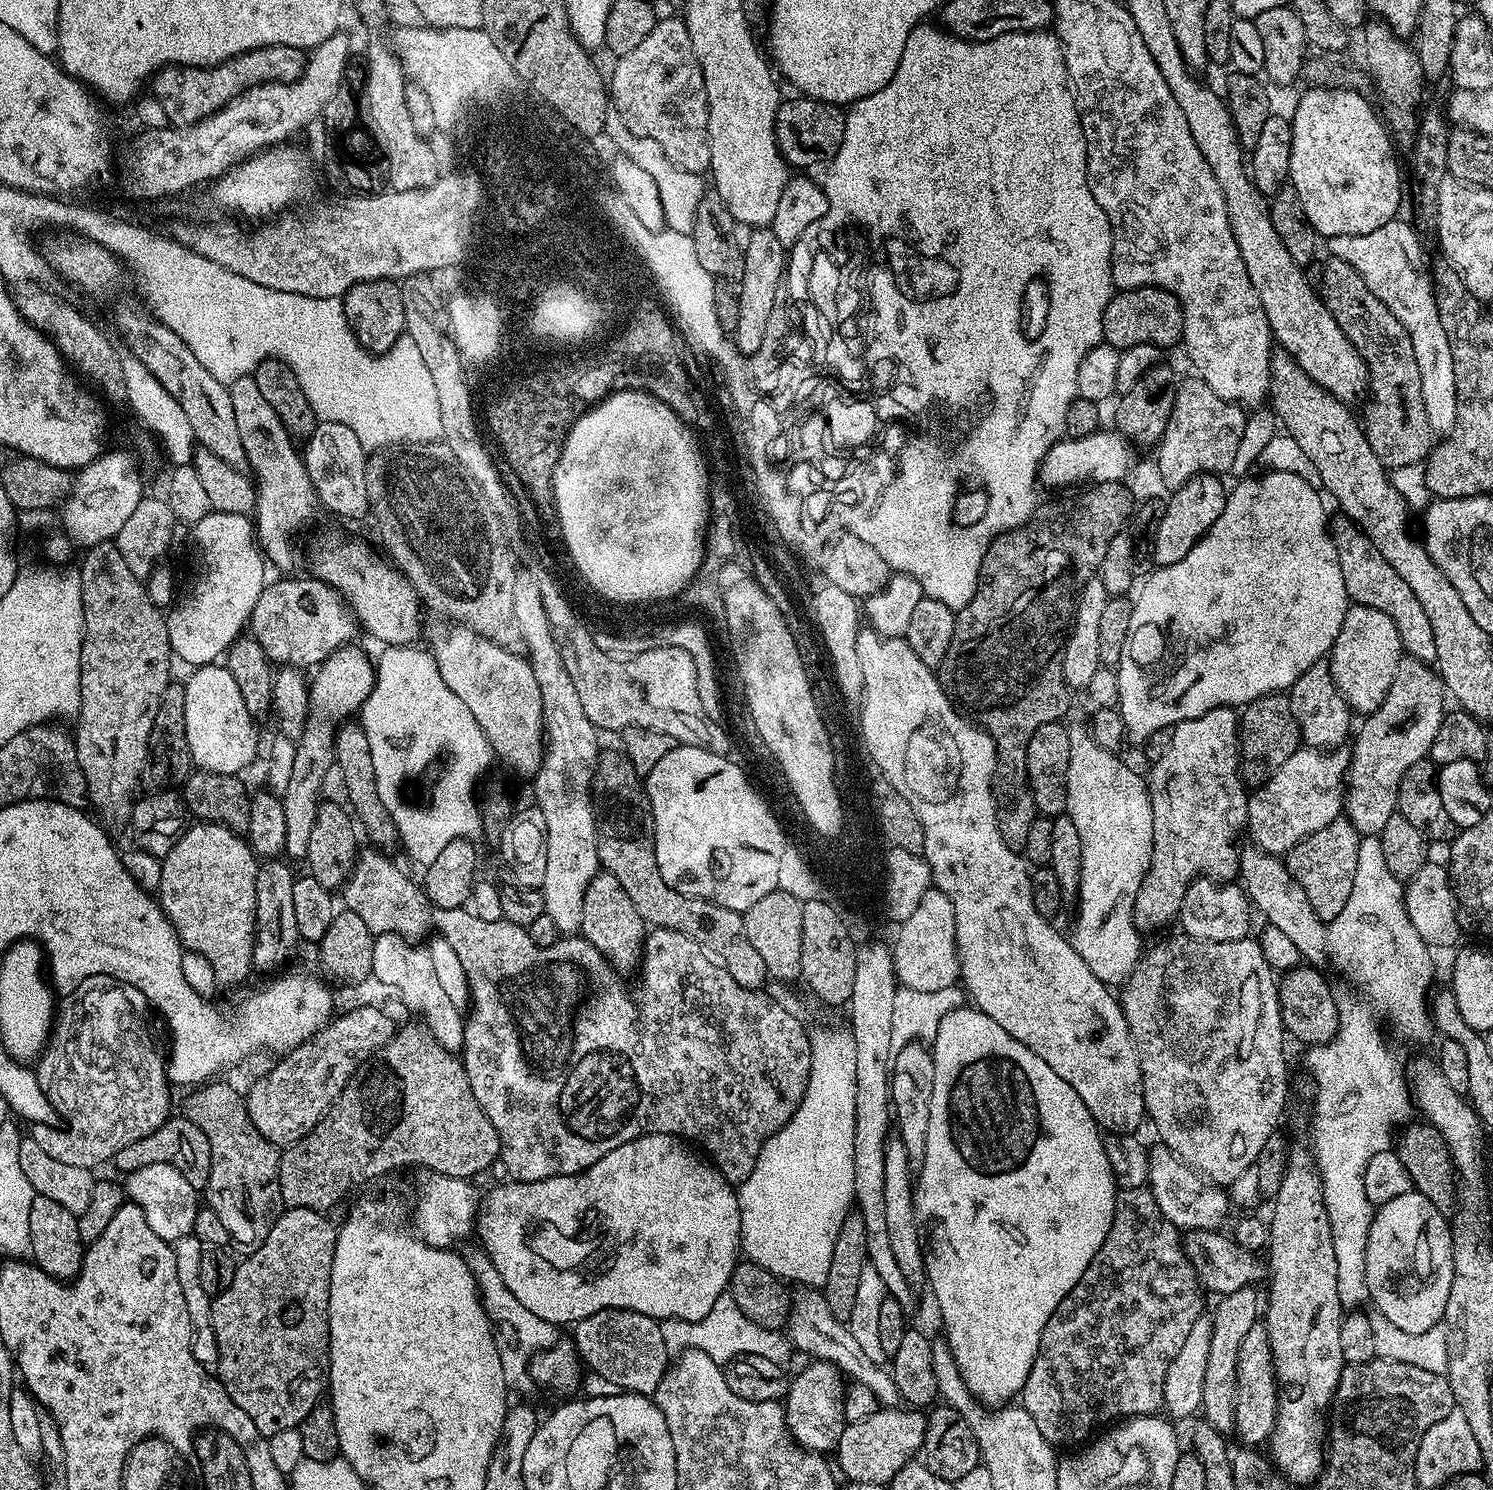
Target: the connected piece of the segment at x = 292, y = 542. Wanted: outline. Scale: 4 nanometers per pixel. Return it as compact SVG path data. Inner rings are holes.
M255 375L239 376L230 384L228 393L230 402L234 405L234 419L238 426L238 435L242 437L242 450L246 450L248 465L256 485L256 511L254 513L254 527L260 551L264 553L267 563L276 568L281 568L281 573L288 574L292 567L300 560L300 552L296 549L296 535L311 522L316 516L316 511L321 511L322 505L316 493L314 482L310 482L310 474L304 465L304 457L298 451L293 437L288 435L286 426L282 426L282 418L274 414L270 402L262 390L258 390Z

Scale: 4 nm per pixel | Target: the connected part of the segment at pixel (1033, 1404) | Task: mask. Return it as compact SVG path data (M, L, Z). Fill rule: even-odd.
M1146 1186L1119 1189L1116 1194L1116 1209L1114 1210L1114 1222L1110 1226L1110 1234L1106 1234L1106 1242L1102 1242L1102 1246L1098 1250L1098 1254L1094 1254L1090 1266L1086 1266L1086 1274L1082 1274L1082 1278L1074 1286L1074 1290L1070 1290L1070 1294L1066 1294L1066 1298L1062 1298L1058 1310L1054 1310L1054 1314L1050 1314L1050 1322L1046 1322L1046 1330L1042 1330L1034 1366L1024 1383L1022 1407L1030 1414L1030 1418L1034 1418L1038 1430L1042 1430L1042 1438L1046 1438L1053 1446L1076 1443L1079 1445L1081 1442L1087 1441L1097 1430L1103 1429L1113 1422L1120 1422L1134 1416L1151 1416L1159 1413L1164 1407L1166 1370L1170 1370L1170 1362L1174 1362L1174 1354L1178 1354L1178 1350L1182 1350L1182 1342L1186 1342L1190 1329L1194 1327L1194 1322L1198 1322L1198 1318L1205 1311L1204 1296L1206 1297L1206 1292L1200 1279L1196 1276L1196 1267L1190 1263L1188 1255L1184 1252L1181 1229L1175 1228L1166 1218L1166 1214L1162 1214L1162 1210L1158 1210L1158 1202L1154 1202L1152 1191Z

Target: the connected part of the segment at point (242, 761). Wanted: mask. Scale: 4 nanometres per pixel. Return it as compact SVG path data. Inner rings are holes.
M218 662L204 664L195 667L191 672L193 673L189 680L185 681L184 693L186 694L186 738L192 763L201 771L239 775L258 754L258 732L254 726L253 713L247 710L246 702L239 693L238 682L231 677L227 665Z

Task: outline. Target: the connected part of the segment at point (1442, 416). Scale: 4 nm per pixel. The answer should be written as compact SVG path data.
M1397 218L1386 226L1378 226L1378 230L1370 230L1370 234L1329 236L1326 244L1335 259L1350 262L1350 266L1358 270L1362 282L1366 282L1369 290L1388 307L1390 314L1402 322L1414 346L1414 362L1418 362L1426 418L1433 433L1443 438L1456 425L1458 394L1454 386L1454 358L1450 354L1450 338L1446 338L1438 314L1433 273L1430 268L1428 272L1420 240L1416 237L1417 229L1409 221L1408 224L1403 218Z

